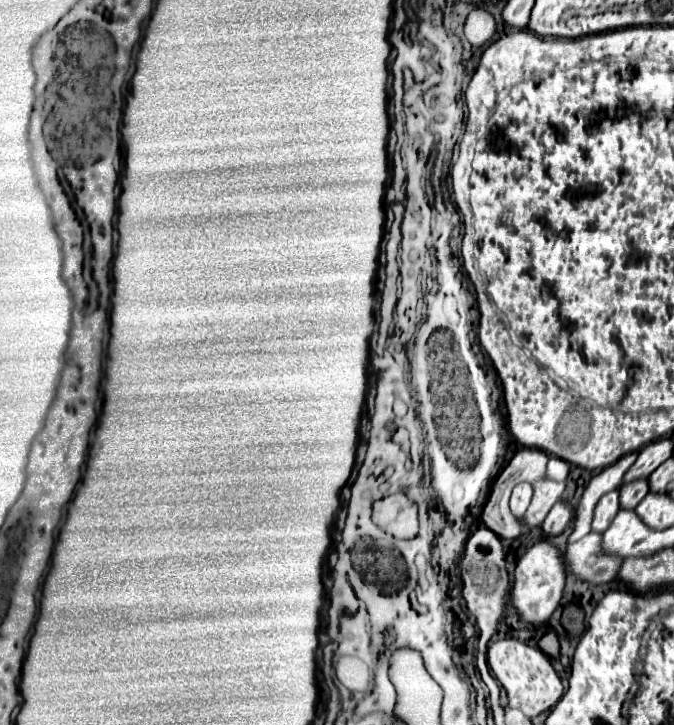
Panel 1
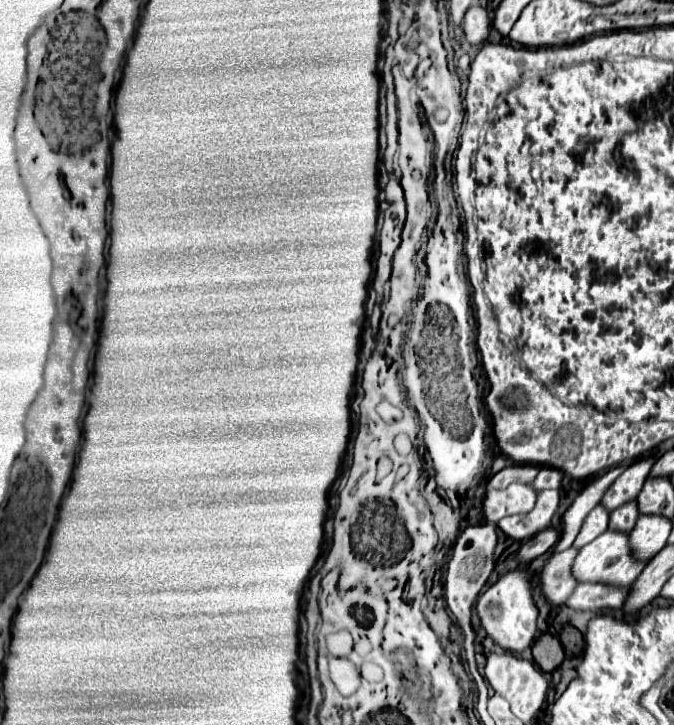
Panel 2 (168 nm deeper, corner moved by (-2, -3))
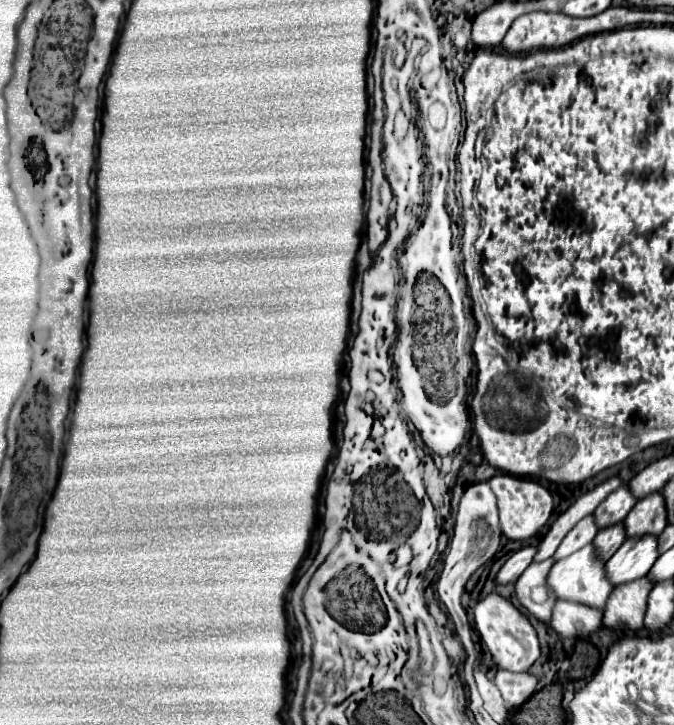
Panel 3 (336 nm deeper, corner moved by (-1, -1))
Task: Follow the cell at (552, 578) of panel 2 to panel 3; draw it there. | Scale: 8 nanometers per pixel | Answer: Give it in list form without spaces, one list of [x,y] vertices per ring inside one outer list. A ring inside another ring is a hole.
[[[547,559],[541,563],[531,563],[527,571],[517,579],[515,585],[519,585],[519,591],[515,593],[519,603],[539,621],[547,623],[551,619],[551,611],[555,605],[555,595],[547,587],[547,573],[553,567],[555,559]]]

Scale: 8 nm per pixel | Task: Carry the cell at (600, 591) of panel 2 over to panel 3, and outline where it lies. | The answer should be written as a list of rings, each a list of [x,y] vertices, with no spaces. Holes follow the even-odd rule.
[[[559,599],[555,603],[553,617],[551,617],[549,625],[555,629],[555,633],[559,637],[577,639],[577,637],[589,635],[595,629],[599,629],[601,619],[603,619],[603,609]]]

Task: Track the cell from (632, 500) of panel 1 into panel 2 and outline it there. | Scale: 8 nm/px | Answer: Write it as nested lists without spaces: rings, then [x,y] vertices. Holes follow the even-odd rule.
[[[630,501],[622,507],[618,507],[616,511],[610,513],[610,523],[608,529],[612,531],[622,531],[622,533],[630,533],[630,529],[634,529],[638,519],[638,509],[636,509],[636,501]]]

